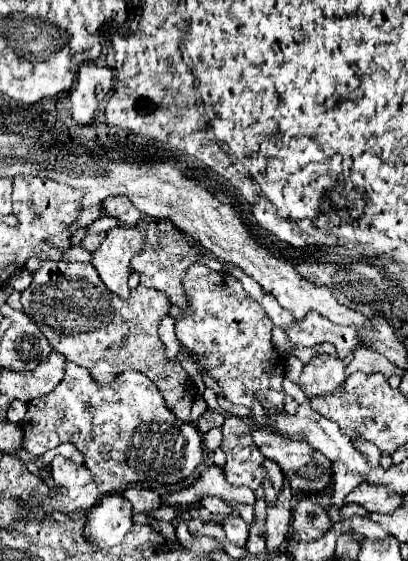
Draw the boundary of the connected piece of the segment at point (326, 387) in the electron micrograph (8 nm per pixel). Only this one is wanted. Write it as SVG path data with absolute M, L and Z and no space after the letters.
M315 352L311 360L303 366L301 384L309 392L309 396L321 396L333 392L345 380L345 362L337 354Z

